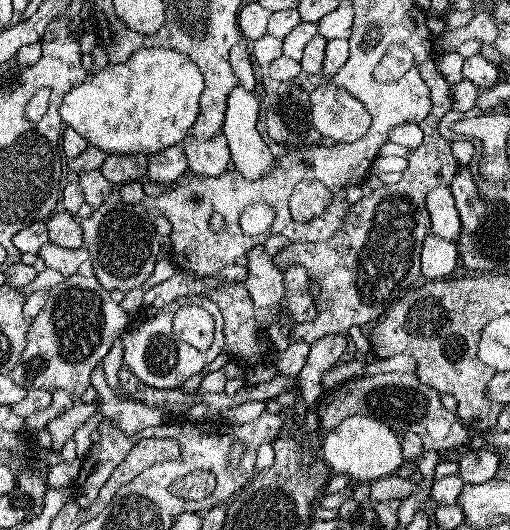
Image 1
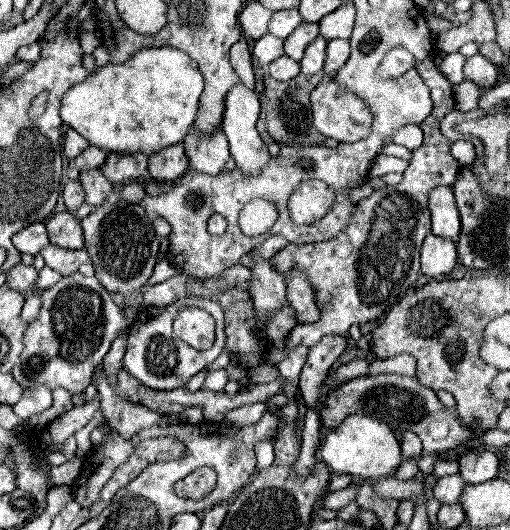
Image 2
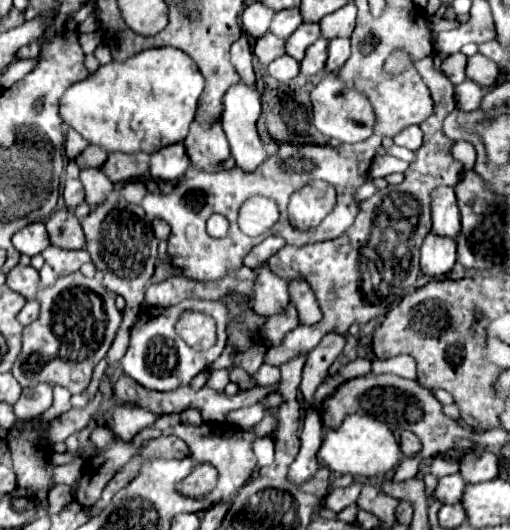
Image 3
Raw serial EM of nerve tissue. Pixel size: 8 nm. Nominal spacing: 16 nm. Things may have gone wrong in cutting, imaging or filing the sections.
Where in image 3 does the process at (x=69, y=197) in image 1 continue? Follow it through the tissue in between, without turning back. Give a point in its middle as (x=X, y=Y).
(x=74, y=191)

